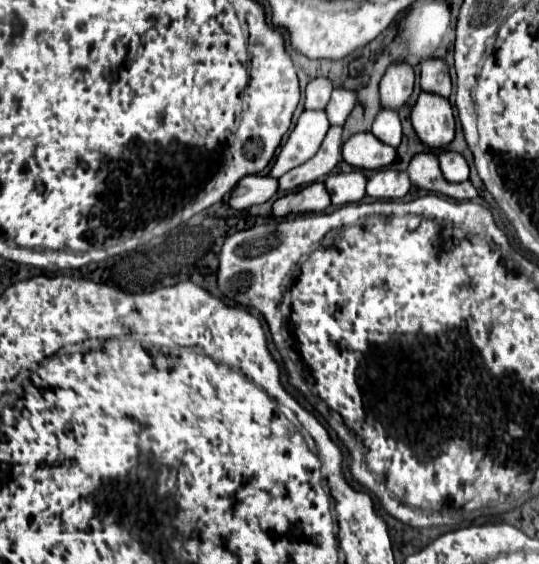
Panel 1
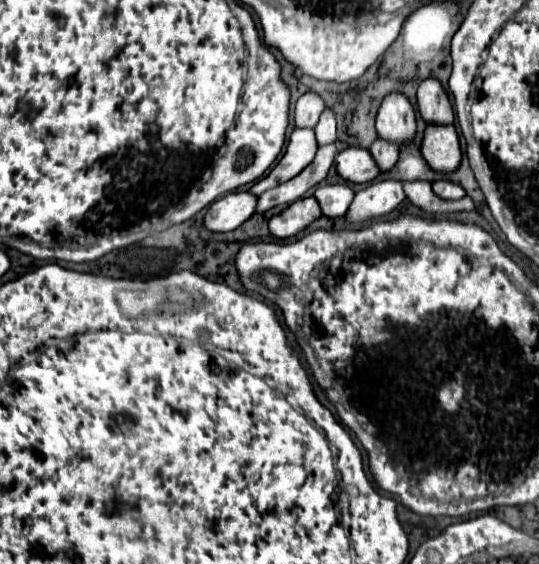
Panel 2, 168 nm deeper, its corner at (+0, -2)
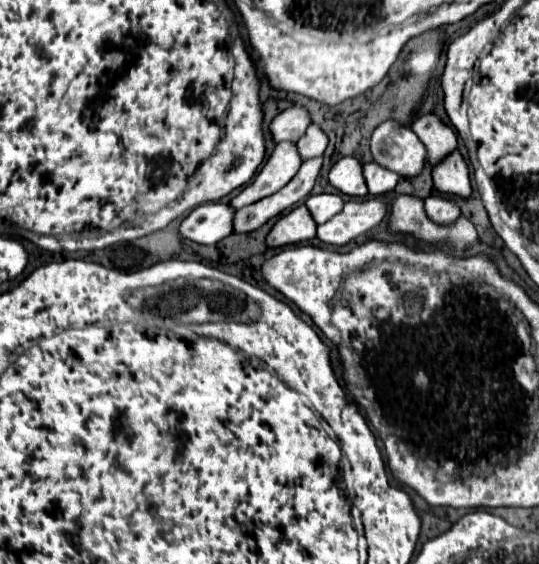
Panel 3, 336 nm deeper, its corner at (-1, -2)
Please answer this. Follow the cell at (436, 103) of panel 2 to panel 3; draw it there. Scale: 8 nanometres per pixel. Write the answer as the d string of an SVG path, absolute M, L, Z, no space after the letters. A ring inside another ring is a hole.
M432 113L416 119L412 123L412 131L428 149L430 167L438 165L444 157L448 157L448 153L456 151L456 135Z

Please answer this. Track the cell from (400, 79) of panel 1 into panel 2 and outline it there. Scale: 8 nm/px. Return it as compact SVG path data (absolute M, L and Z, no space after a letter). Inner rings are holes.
M389 93L377 113L377 135L397 145L409 143L415 135L415 109L407 95Z

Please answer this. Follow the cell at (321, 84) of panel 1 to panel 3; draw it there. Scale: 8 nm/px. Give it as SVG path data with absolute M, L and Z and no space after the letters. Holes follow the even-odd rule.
M288 107L280 115L276 115L268 127L272 141L292 141L296 143L308 129L310 125L310 115L304 107Z

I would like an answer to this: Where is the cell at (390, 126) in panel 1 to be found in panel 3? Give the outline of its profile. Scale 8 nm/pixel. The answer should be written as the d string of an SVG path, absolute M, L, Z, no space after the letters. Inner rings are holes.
M374 161L366 163L364 169L364 181L366 181L366 187L368 187L368 193L372 197L382 197L382 195L388 195L394 191L396 183L398 183L398 175L376 165Z

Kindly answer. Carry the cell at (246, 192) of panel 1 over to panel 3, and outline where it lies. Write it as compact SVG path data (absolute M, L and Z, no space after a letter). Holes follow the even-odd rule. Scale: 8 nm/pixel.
M206 203L196 207L180 223L180 235L194 243L214 245L232 233L234 209L226 203Z

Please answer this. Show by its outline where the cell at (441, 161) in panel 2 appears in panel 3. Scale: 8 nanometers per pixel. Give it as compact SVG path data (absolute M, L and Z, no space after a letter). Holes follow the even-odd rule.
M458 151L450 153L440 165L432 169L434 189L442 195L468 199L472 195L470 177L468 177L468 165L464 163L462 155Z

